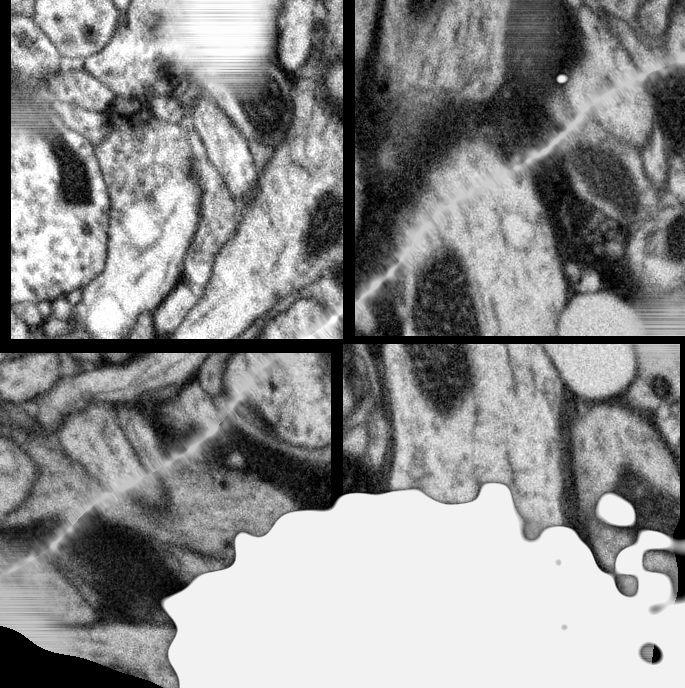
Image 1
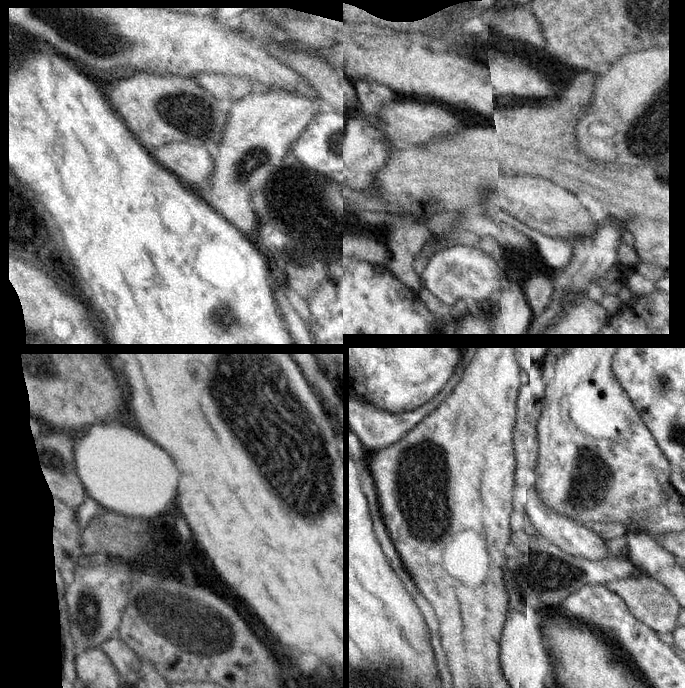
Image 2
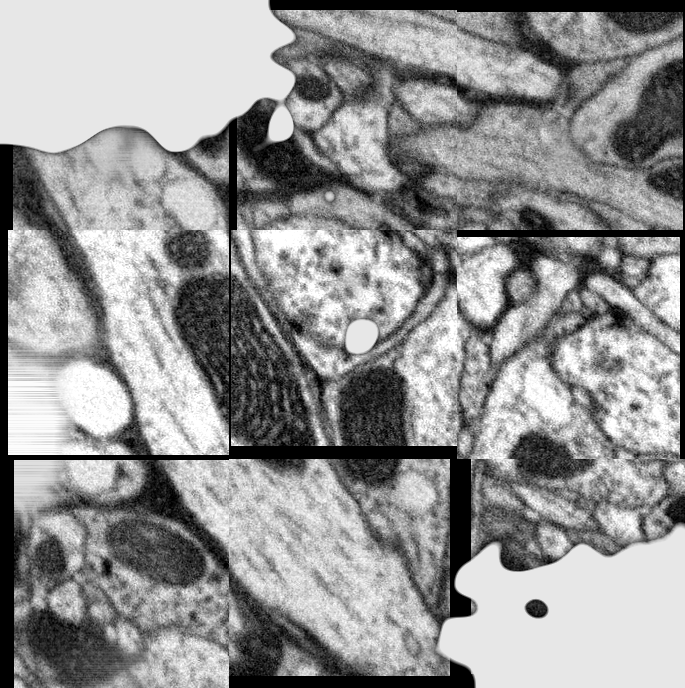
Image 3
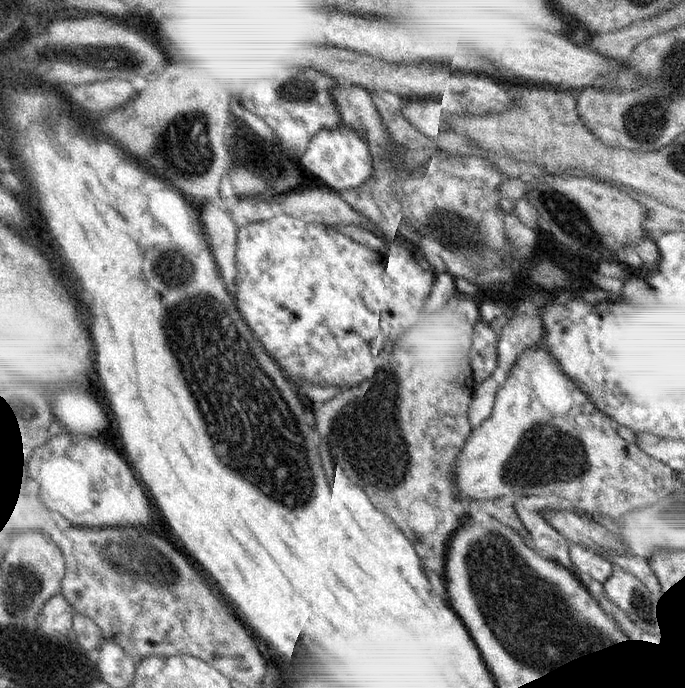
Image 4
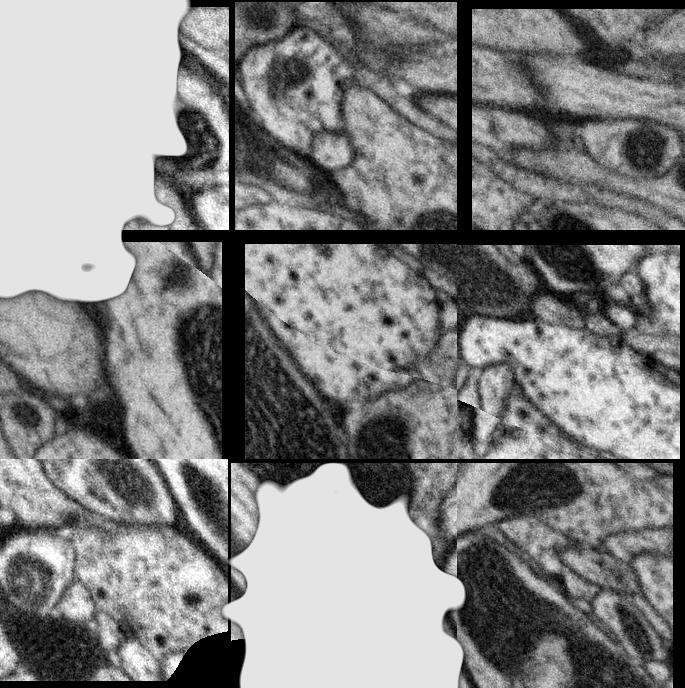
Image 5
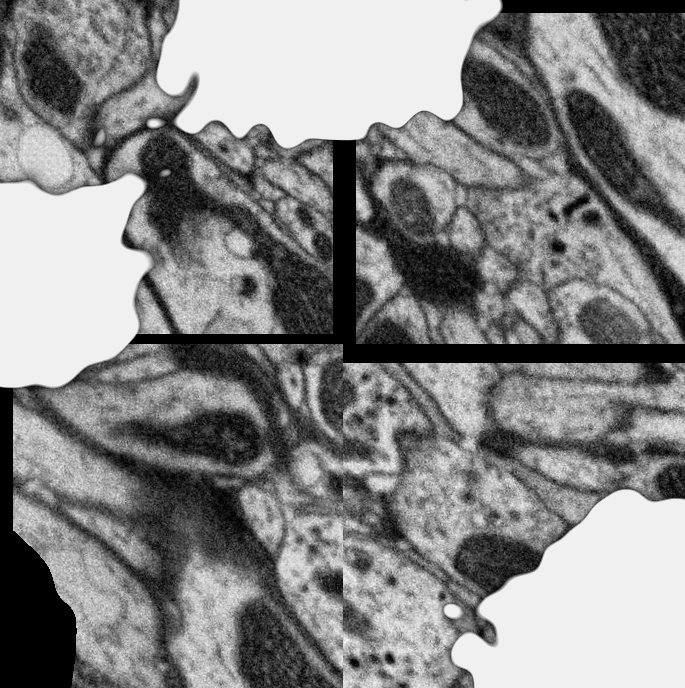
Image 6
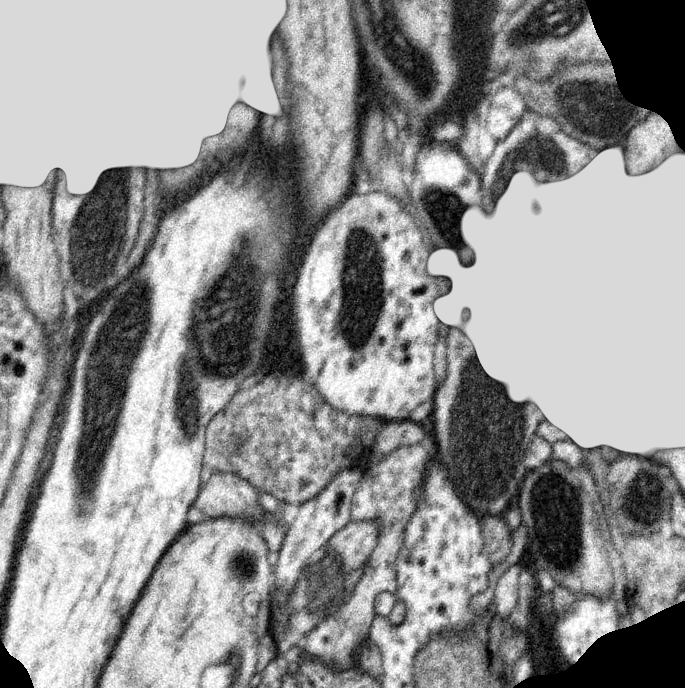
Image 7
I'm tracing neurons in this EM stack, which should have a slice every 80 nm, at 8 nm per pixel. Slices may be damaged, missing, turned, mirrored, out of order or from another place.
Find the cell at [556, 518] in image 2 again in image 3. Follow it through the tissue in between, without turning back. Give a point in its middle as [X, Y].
[548, 505]

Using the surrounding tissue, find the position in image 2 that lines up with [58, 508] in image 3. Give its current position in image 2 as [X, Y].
[89, 579]

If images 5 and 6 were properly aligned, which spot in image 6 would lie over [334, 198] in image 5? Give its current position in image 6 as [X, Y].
[382, 522]

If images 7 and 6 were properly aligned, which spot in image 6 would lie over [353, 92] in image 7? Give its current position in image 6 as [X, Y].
[190, 501]

